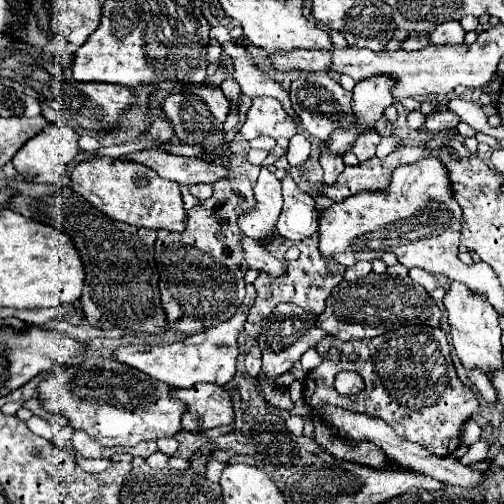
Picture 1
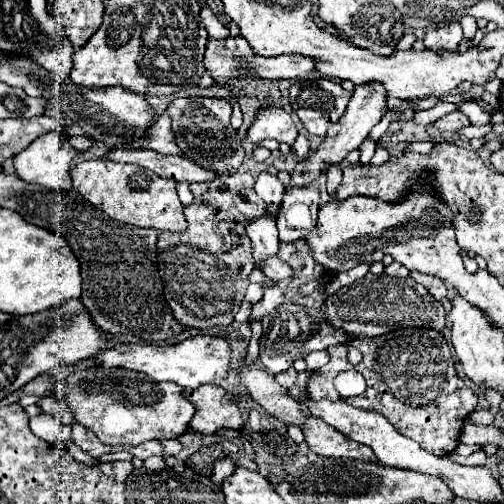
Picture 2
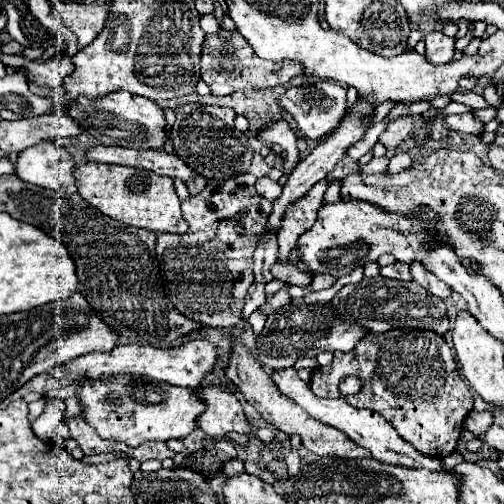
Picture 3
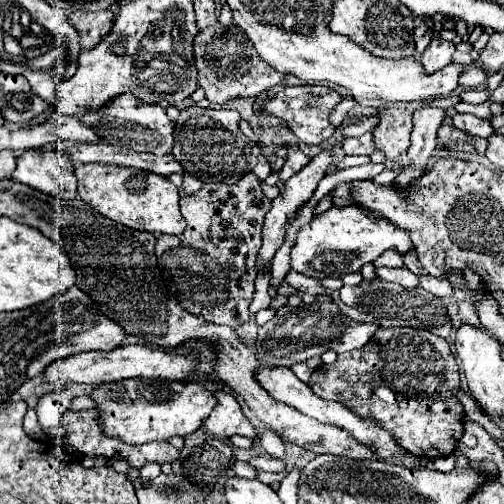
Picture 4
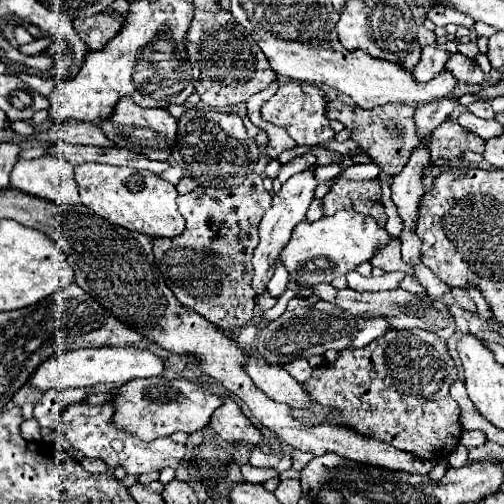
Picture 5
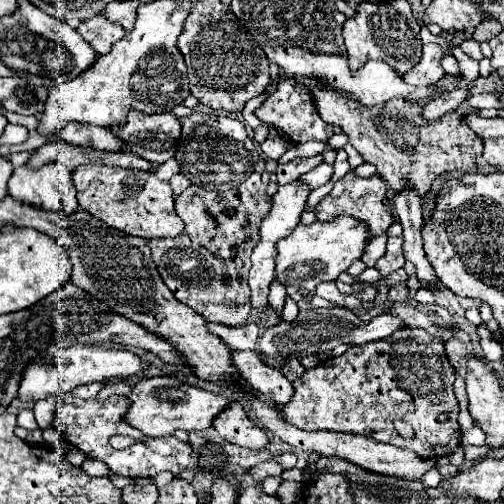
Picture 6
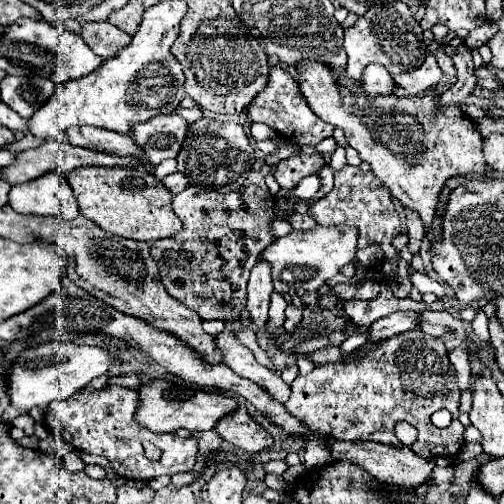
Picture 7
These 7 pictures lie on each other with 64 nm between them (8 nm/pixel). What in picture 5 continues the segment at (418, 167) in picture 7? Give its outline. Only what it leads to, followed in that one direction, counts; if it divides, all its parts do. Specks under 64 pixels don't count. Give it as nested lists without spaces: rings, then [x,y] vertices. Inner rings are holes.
[[[330,100],[328,102],[328,118],[340,120],[348,130],[352,130],[352,138],[360,144],[362,150],[368,152],[368,156],[382,168],[384,174],[396,176],[402,166],[408,162],[412,148],[418,146],[416,138],[416,124],[414,124],[414,108],[404,106],[404,104],[386,104],[378,106],[372,110],[362,110],[362,108],[352,108],[340,100]],[[446,120],[440,124],[430,140],[430,154],[434,164],[442,164],[440,160],[448,160],[446,164],[456,162],[464,150],[472,150],[482,154],[484,152],[484,140],[466,128],[462,128],[458,122]]]

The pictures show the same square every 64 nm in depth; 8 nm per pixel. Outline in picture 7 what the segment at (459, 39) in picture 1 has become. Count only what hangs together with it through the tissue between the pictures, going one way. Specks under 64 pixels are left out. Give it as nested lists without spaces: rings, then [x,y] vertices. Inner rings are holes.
[[[432,52],[426,54],[426,60],[422,66],[414,68],[412,72],[404,72],[404,74],[396,74],[394,82],[396,82],[396,96],[412,96],[412,94],[422,94],[428,88],[436,86],[442,80],[444,72],[440,70],[436,56]]]

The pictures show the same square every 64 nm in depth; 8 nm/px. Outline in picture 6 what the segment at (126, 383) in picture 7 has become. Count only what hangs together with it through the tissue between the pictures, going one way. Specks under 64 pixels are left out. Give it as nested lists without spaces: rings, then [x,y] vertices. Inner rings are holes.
[[[108,382],[100,392],[98,392],[98,398],[100,400],[106,400],[110,396],[128,396],[130,394],[130,384],[124,384],[124,382]]]

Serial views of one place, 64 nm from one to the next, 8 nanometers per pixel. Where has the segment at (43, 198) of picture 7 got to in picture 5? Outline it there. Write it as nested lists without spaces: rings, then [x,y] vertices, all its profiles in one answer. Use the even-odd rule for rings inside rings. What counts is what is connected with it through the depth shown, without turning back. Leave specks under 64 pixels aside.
[[[48,154],[36,160],[20,158],[10,174],[10,186],[62,206],[78,202],[74,166]]]

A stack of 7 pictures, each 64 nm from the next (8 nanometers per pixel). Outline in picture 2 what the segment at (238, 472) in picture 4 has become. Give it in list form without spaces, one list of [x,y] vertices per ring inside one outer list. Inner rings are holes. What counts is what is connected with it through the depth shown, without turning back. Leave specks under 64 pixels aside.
[[[224,458],[224,460],[218,460],[218,462],[214,462],[214,470],[212,470],[212,482],[214,484],[222,484],[232,472],[234,472],[234,462],[230,460],[230,458]]]

